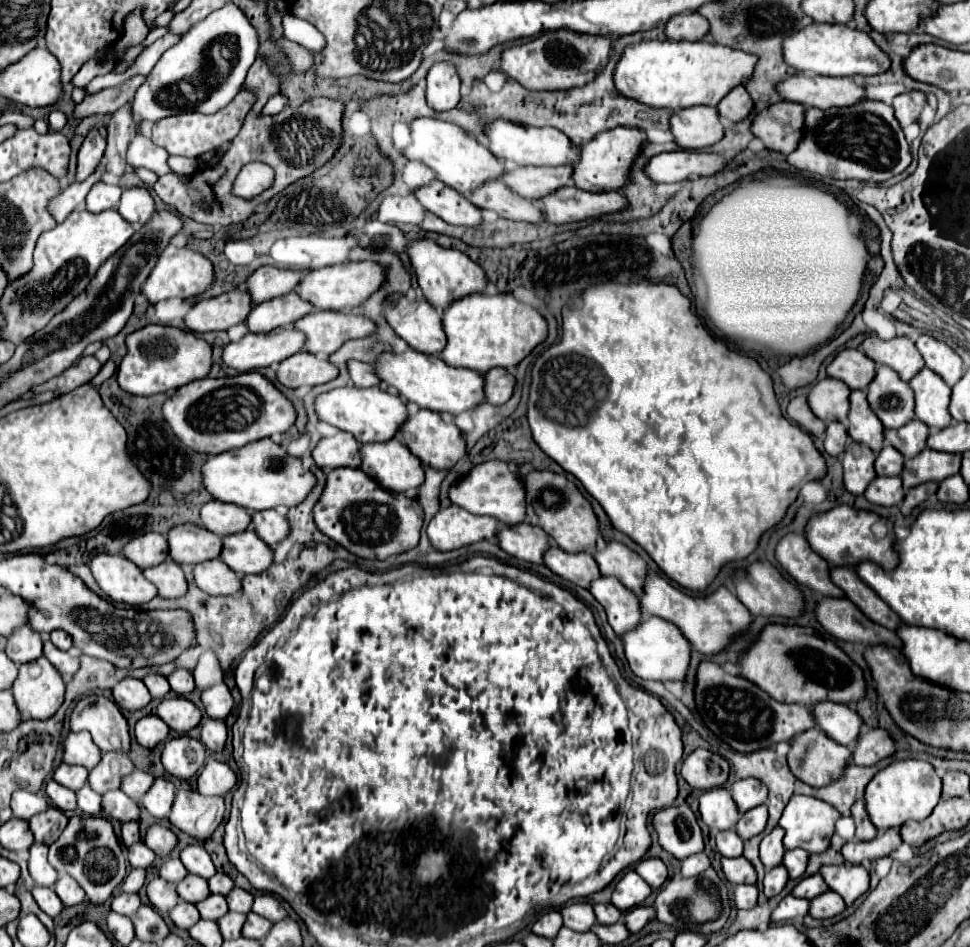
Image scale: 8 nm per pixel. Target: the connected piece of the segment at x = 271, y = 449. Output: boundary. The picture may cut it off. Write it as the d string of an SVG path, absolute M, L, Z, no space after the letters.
M259 439L239 449L223 451L209 457L207 463L201 467L201 481L203 487L213 495L213 499L239 505L247 511L273 509L277 505L293 507L301 503L301 499L305 499L305 495L315 485L313 473L303 469L301 459L289 457L271 439Z

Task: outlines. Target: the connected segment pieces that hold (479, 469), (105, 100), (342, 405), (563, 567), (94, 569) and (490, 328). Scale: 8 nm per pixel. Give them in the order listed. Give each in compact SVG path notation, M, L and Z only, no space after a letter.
M497 459L475 465L461 481L449 487L449 499L451 503L477 515L491 515L499 519L503 525L515 525L525 521L525 489L517 479L515 469Z
M133 77L129 83L123 83L113 89L101 89L99 93L87 95L83 103L77 103L73 109L75 119L85 119L97 113L113 113L121 105L129 103L137 91L137 87L145 81L145 77Z
M347 385L347 387L331 389L327 393L317 395L315 413L321 421L327 421L329 425L333 425L341 431L353 433L359 443L371 443L371 441L387 441L387 439L395 437L395 433L399 431L399 425L407 417L407 407L399 397L387 393L379 387L359 389L359 387Z
M551 545L543 553L543 561L553 573L563 577L565 581L571 581L571 583L585 587L585 589L589 589L589 583L593 579L601 577L593 555L587 553L587 551L567 553L567 551L559 549L557 545Z
M95 555L89 561L89 569L101 591L111 597L111 601L141 605L157 595L157 587L141 575L141 569L121 555Z
M473 293L451 301L443 309L443 331L447 343L439 353L453 367L467 367L485 373L493 367L515 367L547 337L547 321L537 309L517 301L511 293Z

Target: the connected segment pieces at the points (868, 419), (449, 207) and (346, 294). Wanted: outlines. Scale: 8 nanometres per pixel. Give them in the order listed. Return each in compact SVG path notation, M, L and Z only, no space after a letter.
M851 391L851 411L849 411L849 423L847 433L853 441L865 443L875 455L883 447L883 425L877 421L877 415L873 415L865 391Z
M431 181L415 191L417 201L449 225L475 227L481 223L481 211L455 189L441 181Z
M359 261L359 263L343 263L343 265L329 265L303 275L301 283L295 287L295 293L301 299L309 301L315 309L335 309L341 311L345 307L359 307L373 291L381 287L385 281L385 269L373 261Z

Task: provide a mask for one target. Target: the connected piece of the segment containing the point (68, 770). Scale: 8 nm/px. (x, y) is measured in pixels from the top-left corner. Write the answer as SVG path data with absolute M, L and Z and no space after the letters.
M61 763L61 765L55 769L53 779L55 779L57 783L61 783L63 787L77 791L77 789L81 789L81 787L87 783L87 769L85 769L85 767L79 767L79 765L69 767L69 765Z

